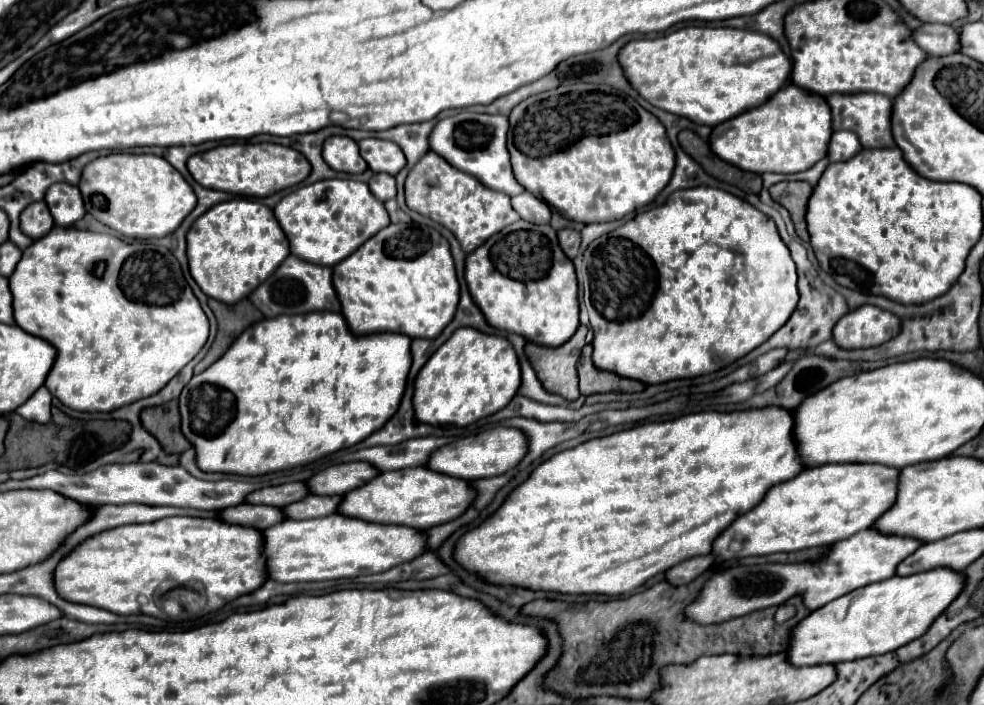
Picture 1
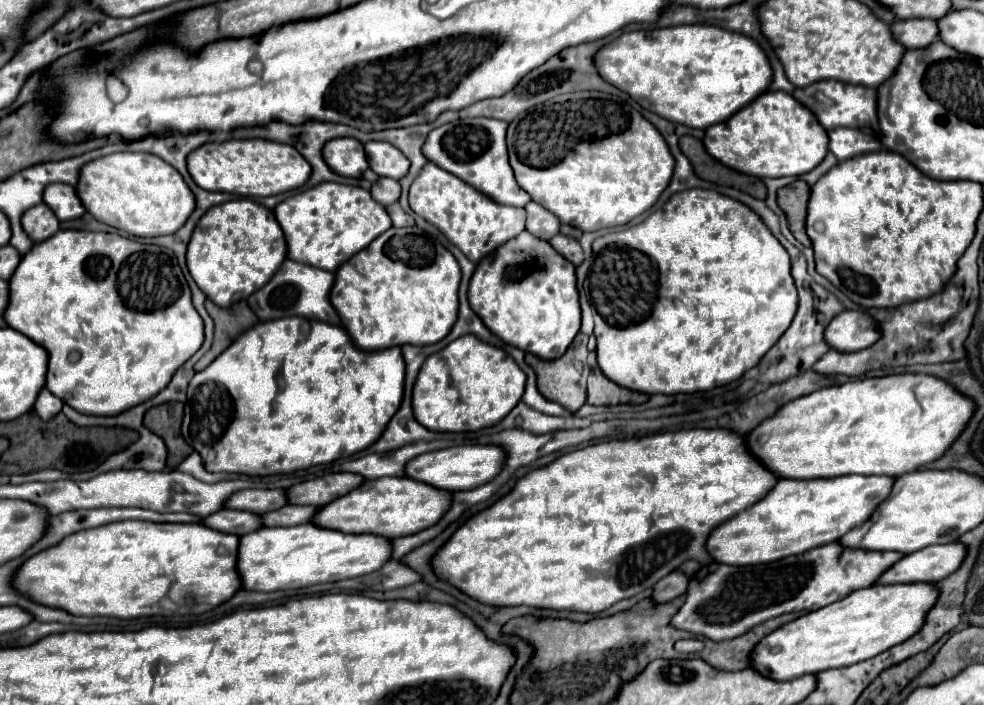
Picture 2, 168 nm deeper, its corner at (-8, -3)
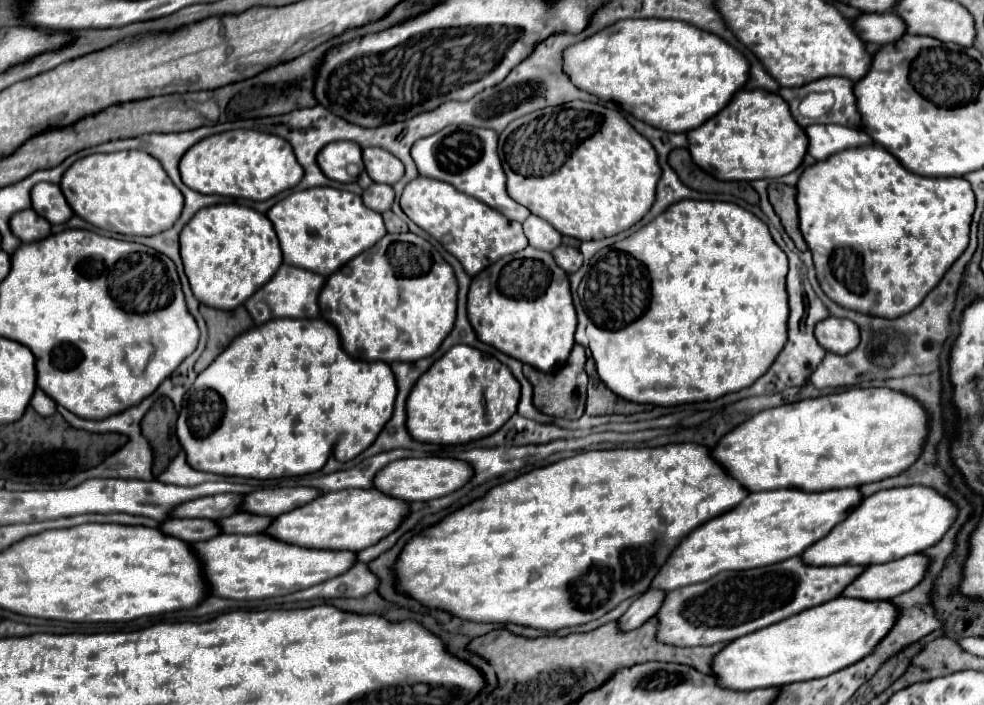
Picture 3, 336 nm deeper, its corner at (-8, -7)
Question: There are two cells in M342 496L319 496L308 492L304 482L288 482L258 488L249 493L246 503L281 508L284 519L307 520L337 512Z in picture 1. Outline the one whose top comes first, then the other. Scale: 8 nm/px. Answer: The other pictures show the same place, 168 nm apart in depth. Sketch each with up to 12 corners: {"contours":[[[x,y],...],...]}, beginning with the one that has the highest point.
{"contours":[[[305,482],[258,488],[245,502],[283,508],[309,494]],[[309,494],[281,508],[284,519],[307,520],[337,512],[342,496]]]}

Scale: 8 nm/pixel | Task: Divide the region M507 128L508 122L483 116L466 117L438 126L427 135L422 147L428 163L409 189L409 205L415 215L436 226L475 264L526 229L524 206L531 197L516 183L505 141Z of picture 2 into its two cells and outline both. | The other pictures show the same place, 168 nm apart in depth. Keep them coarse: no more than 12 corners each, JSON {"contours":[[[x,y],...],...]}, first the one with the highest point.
{"contours":[[[478,116],[431,131],[428,161],[498,204],[524,207],[508,122]],[[431,161],[411,183],[415,215],[475,264],[526,229]]]}

